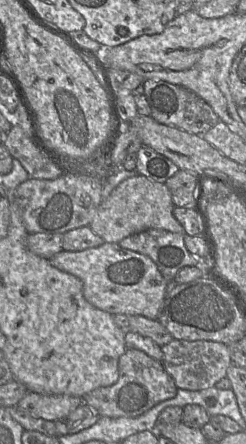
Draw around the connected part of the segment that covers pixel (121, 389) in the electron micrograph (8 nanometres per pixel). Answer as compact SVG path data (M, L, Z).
M126 349L119 359L118 369L119 377L116 383L94 389L83 397L84 403L95 409L100 416L138 417L158 403L176 396L178 388L163 363L141 350Z

